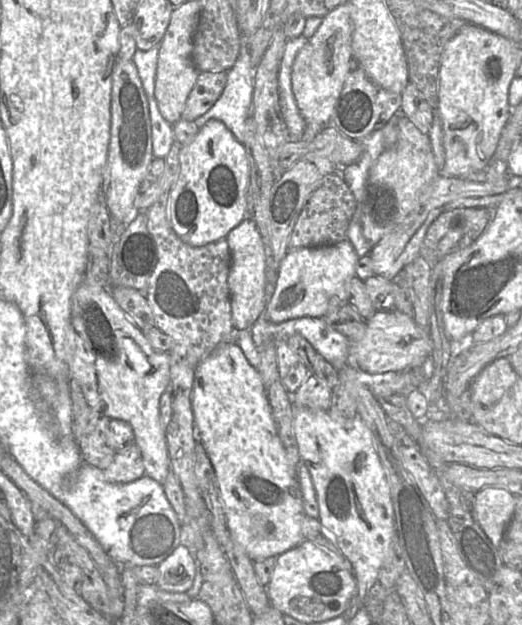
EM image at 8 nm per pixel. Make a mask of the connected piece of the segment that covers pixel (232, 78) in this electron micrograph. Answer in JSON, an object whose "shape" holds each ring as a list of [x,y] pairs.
{"shape":[[[241,36],[236,62],[227,71],[225,88],[215,104],[194,120],[200,128],[211,119],[220,120],[241,143],[246,142],[247,121],[252,116],[252,100],[256,67],[250,62],[248,39]]]}

